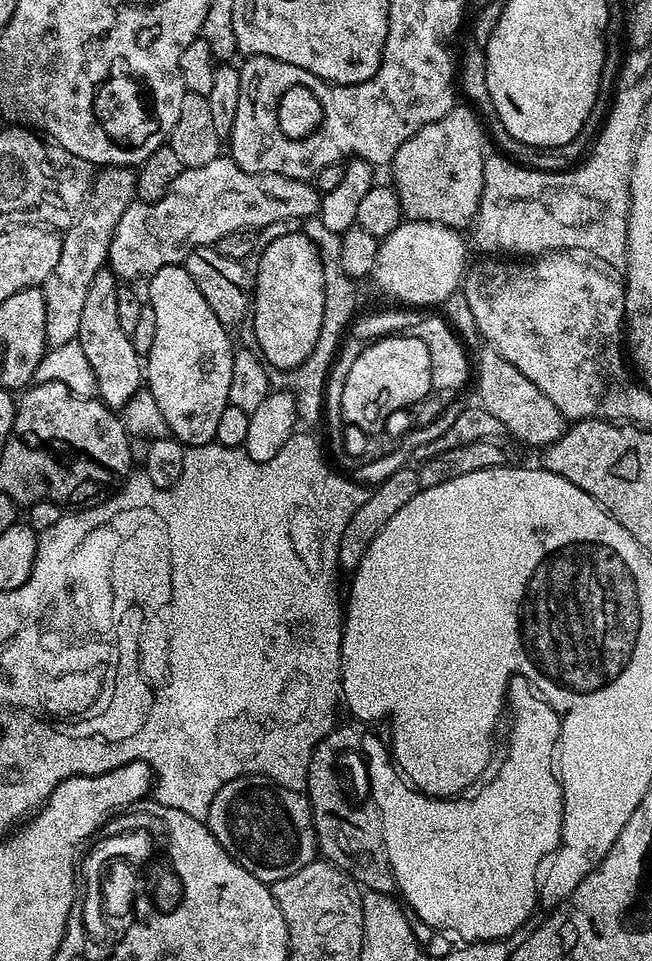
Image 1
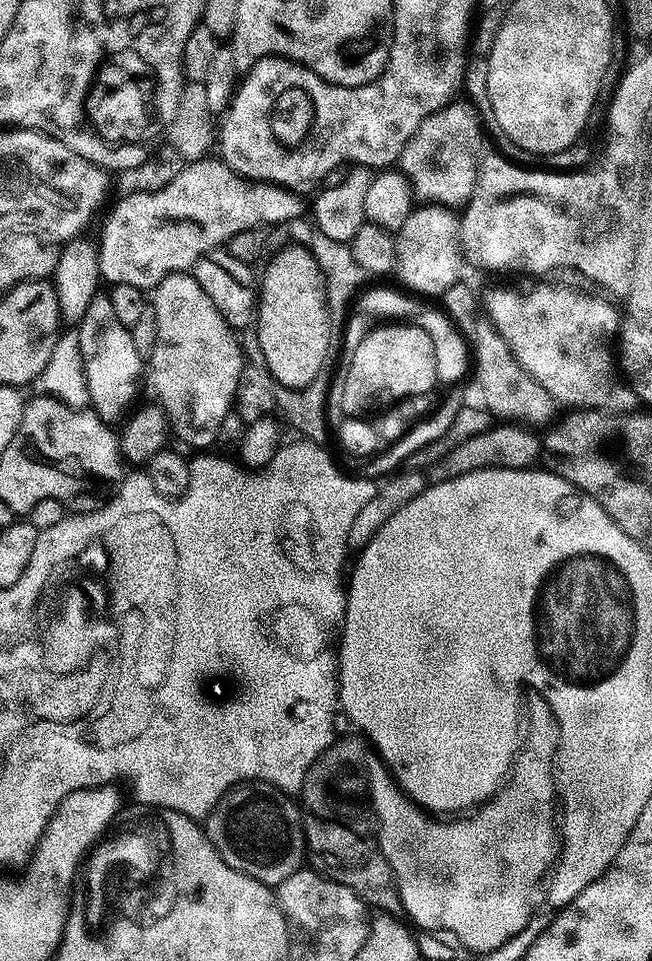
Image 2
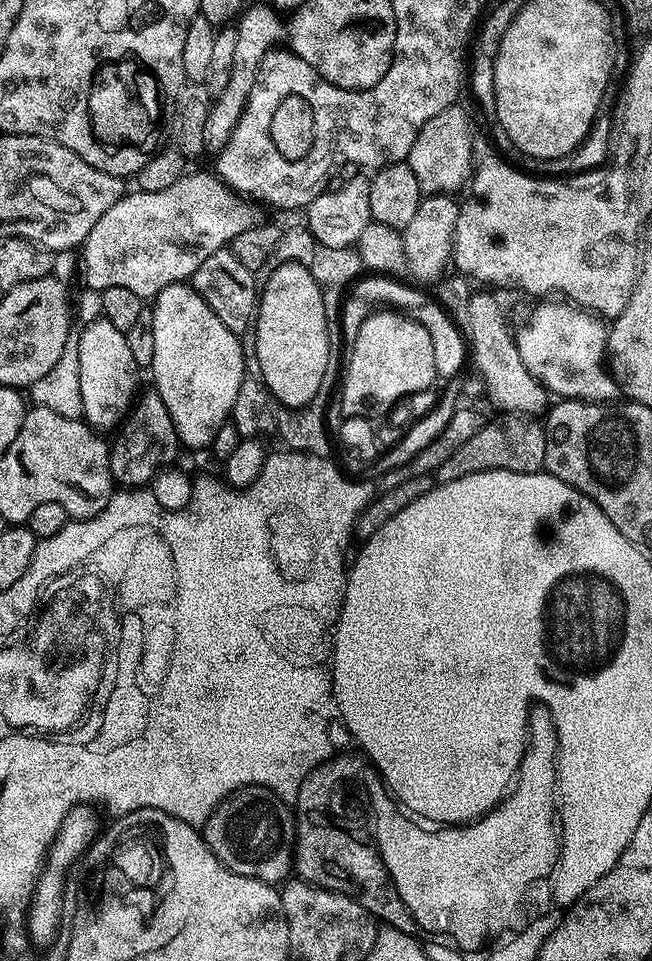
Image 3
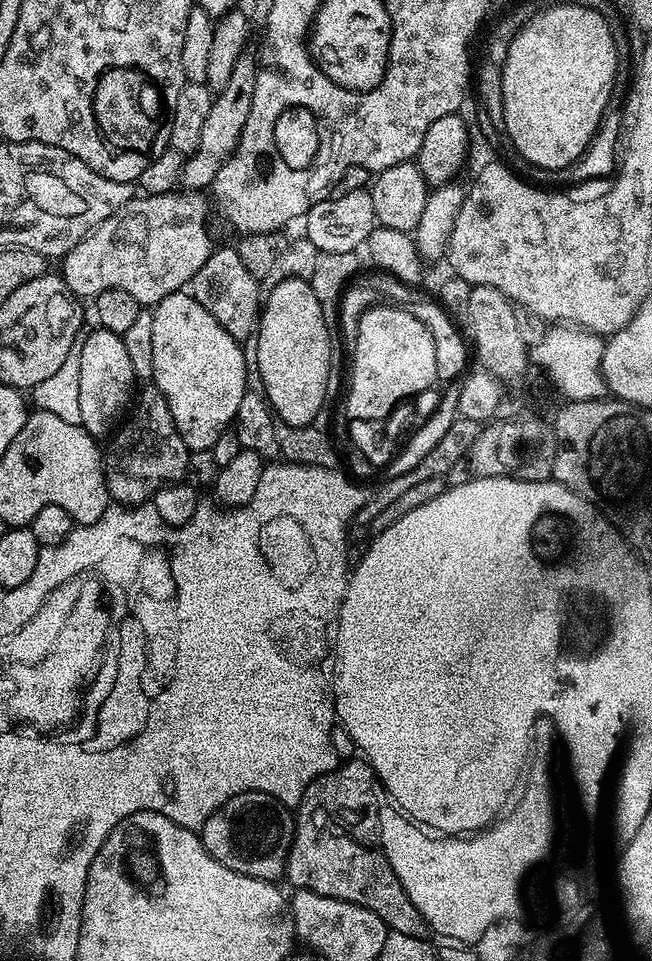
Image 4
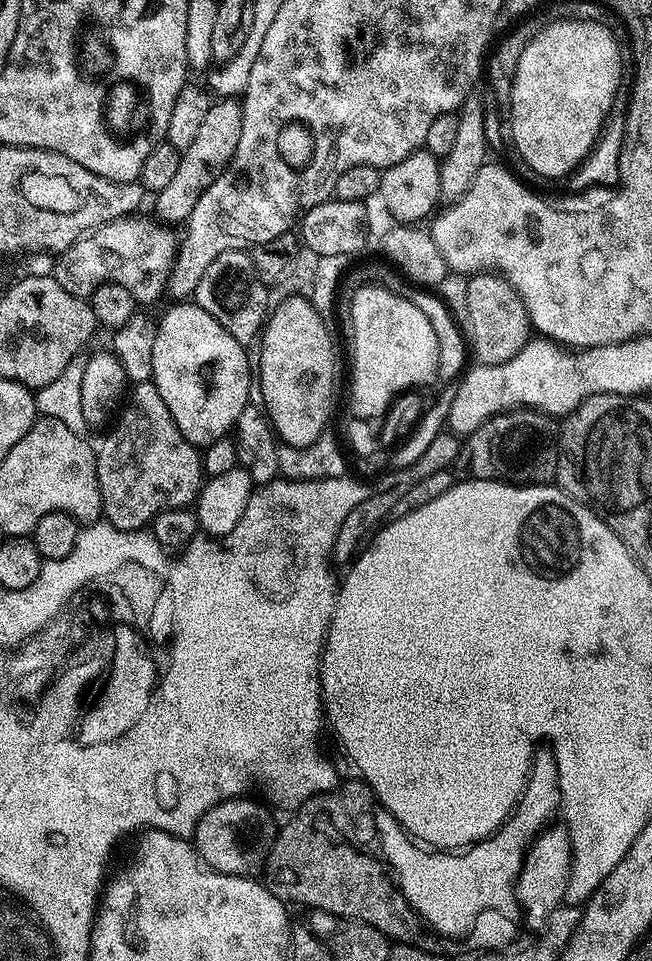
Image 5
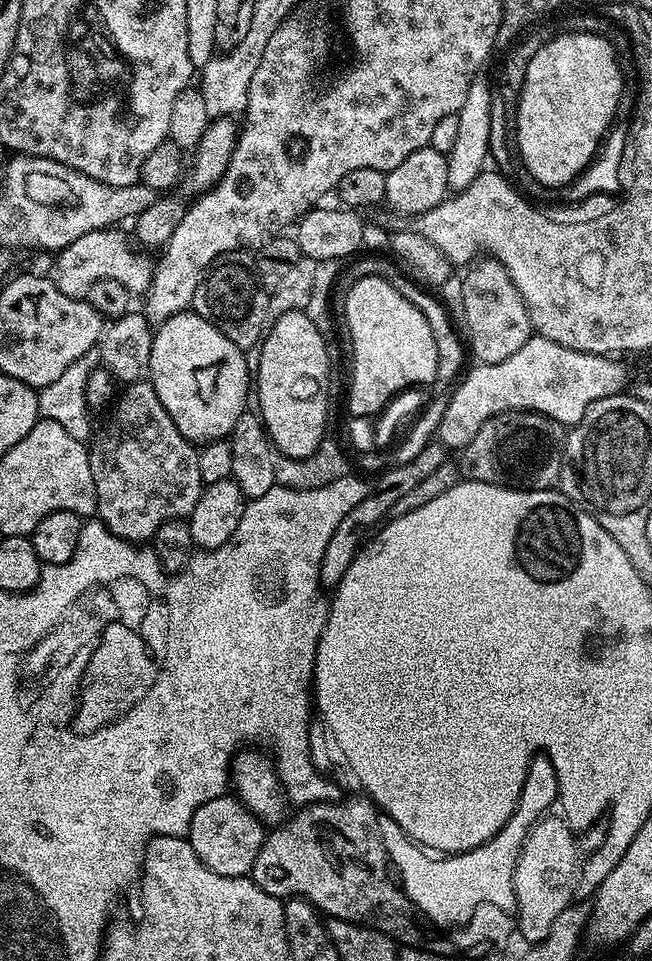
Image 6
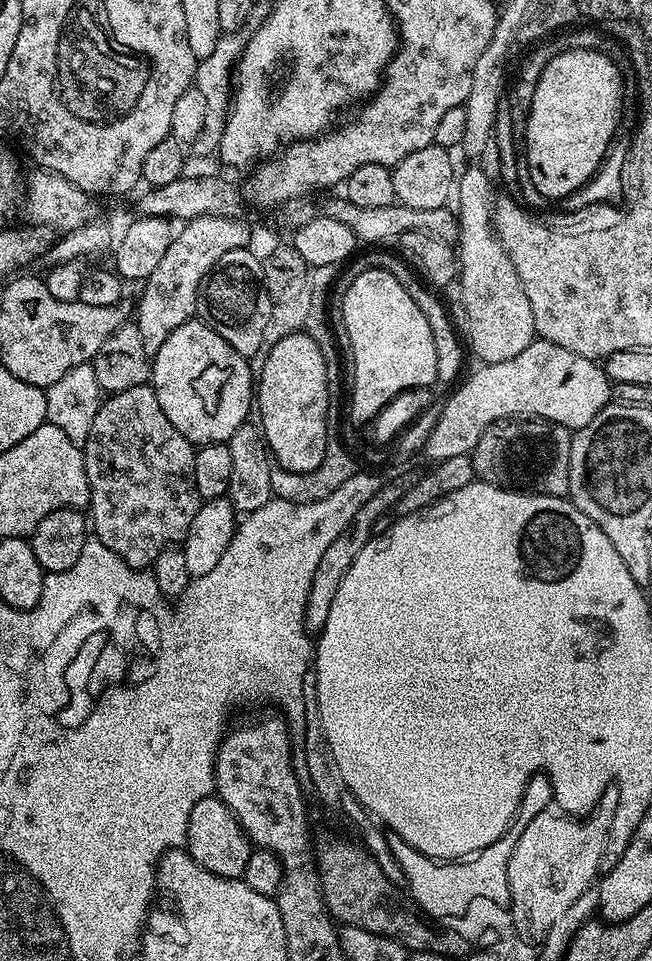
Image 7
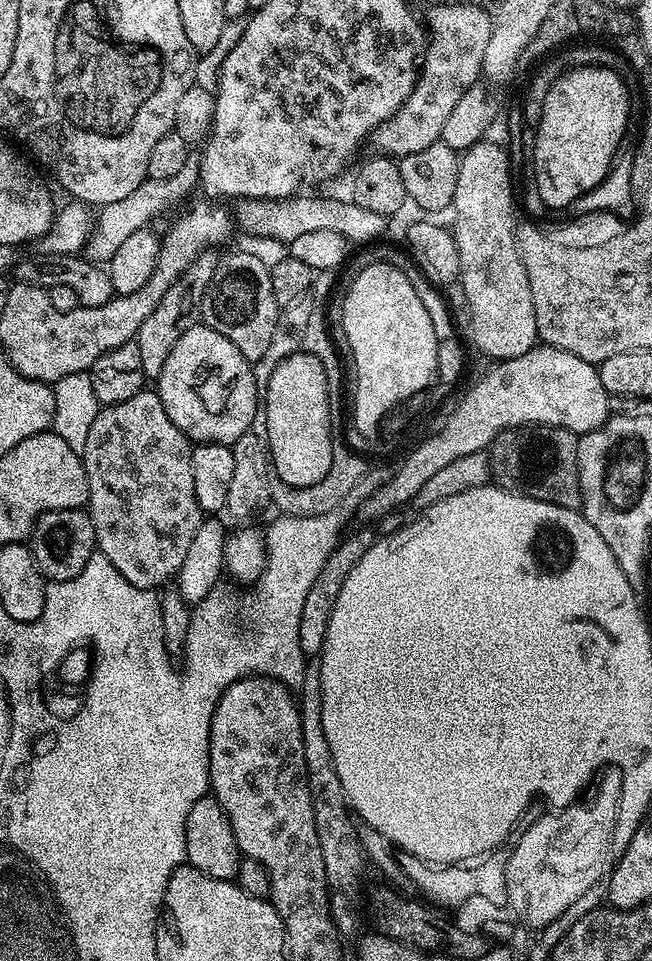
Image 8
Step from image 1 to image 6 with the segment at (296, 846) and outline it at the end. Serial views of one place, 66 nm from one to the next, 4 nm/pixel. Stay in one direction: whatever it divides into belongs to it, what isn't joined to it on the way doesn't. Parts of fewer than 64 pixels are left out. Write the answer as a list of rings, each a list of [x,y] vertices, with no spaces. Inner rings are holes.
[[[225,794],[198,806],[190,822],[188,845],[214,874],[247,877],[266,839],[265,825],[235,795]]]

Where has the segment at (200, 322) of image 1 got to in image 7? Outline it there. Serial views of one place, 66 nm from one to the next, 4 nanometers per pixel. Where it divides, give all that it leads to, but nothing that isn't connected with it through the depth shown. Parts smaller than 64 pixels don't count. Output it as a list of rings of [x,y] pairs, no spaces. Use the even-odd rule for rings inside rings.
[[[193,318],[185,322],[182,326],[178,326],[178,330],[174,330],[170,334],[170,338],[166,338],[162,342],[162,346],[150,360],[150,383],[152,389],[156,392],[158,398],[158,406],[162,406],[166,418],[170,418],[170,422],[174,422],[174,430],[178,430],[178,434],[182,434],[193,446],[203,446],[205,444],[227,444],[228,439],[234,434],[234,430],[238,430],[238,426],[242,426],[249,419],[248,411],[254,408],[254,372],[248,369],[249,361],[242,354],[238,354],[238,350],[234,350],[223,340],[207,322],[201,322],[199,319]]]

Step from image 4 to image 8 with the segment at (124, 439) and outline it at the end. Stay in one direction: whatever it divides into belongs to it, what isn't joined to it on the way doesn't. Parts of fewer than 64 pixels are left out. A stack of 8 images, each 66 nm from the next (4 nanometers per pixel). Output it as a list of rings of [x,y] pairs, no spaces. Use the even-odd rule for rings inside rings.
[[[145,390],[139,392],[126,402],[121,404],[109,404],[101,407],[100,413],[96,416],[94,426],[88,435],[88,441],[82,453],[84,461],[84,469],[88,475],[88,503],[92,517],[92,524],[96,527],[96,543],[99,551],[116,569],[122,574],[122,578],[126,578],[126,582],[130,582],[139,588],[147,588],[156,590],[161,586],[167,585],[167,580],[177,575],[180,568],[186,562],[186,554],[190,550],[190,542],[194,542],[194,534],[198,534],[198,526],[202,519],[200,503],[194,494],[194,466],[192,465],[193,445],[190,443],[184,432],[175,425],[170,414],[166,412],[166,406],[162,403],[159,395],[155,391]]]

